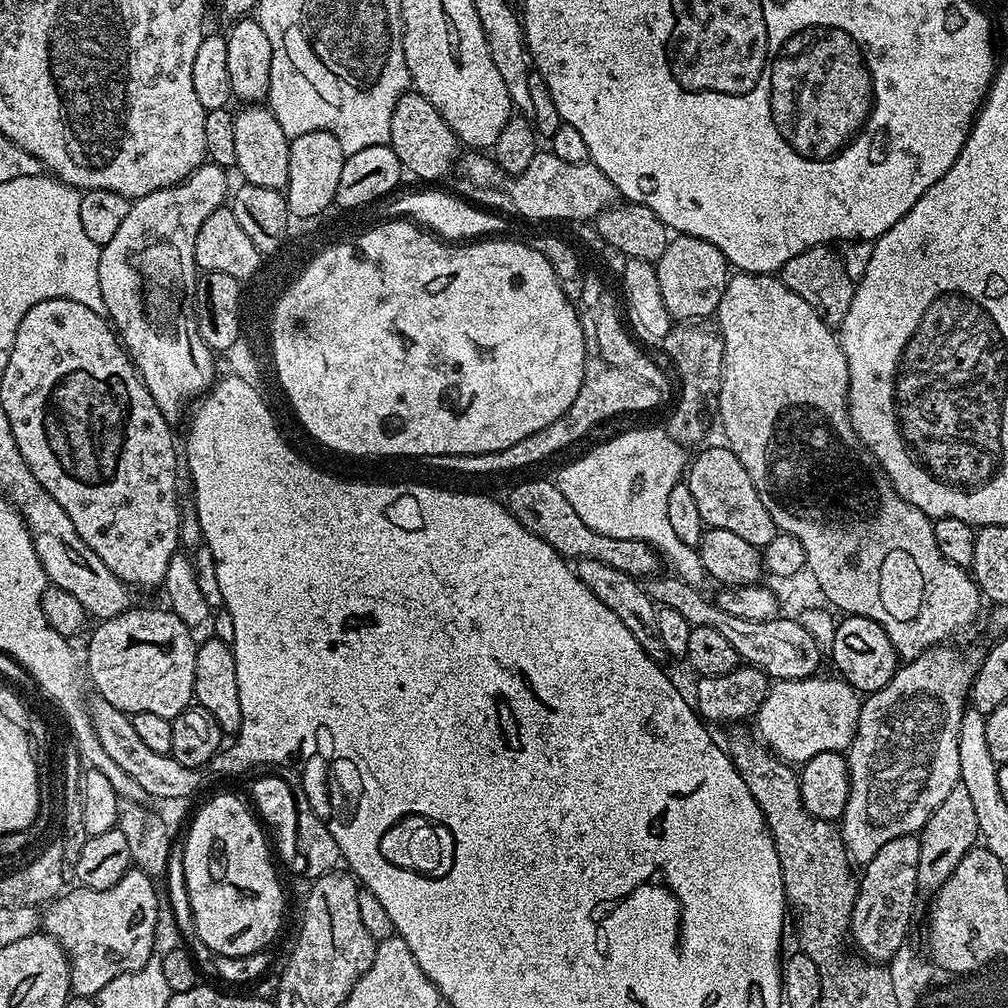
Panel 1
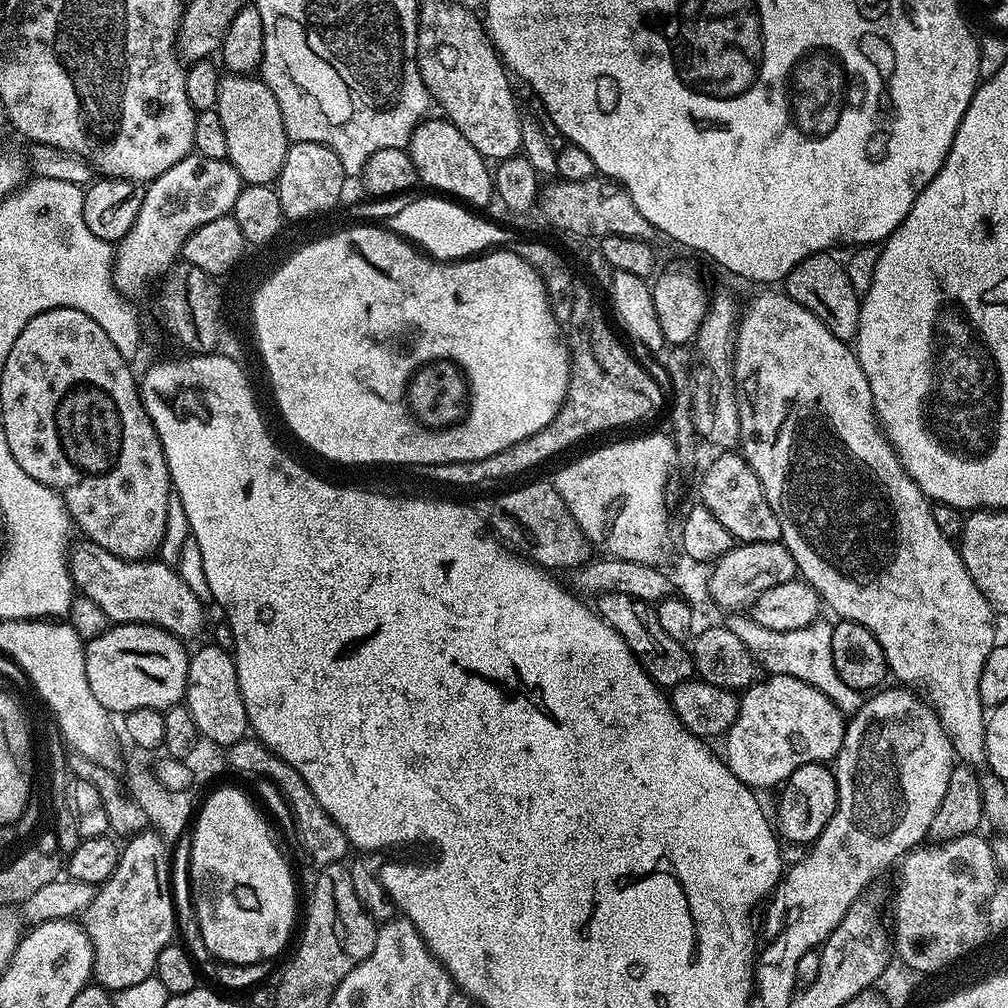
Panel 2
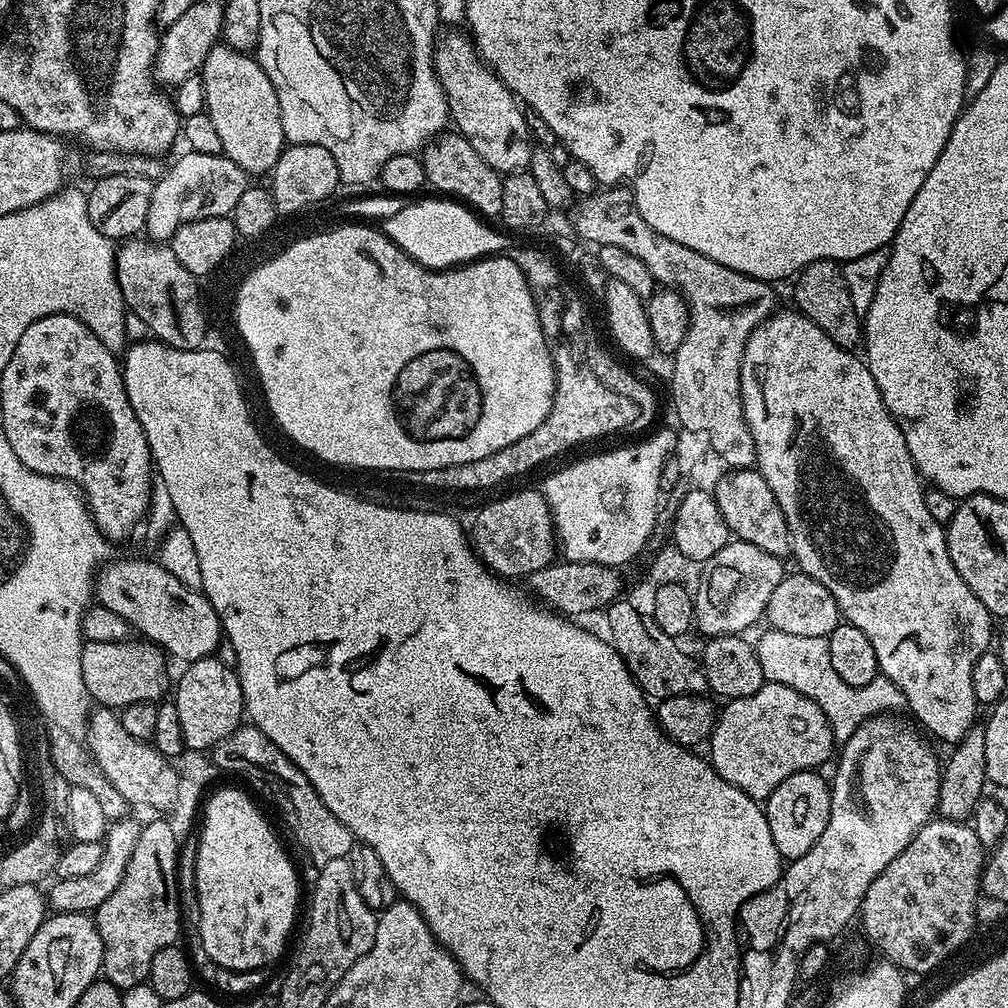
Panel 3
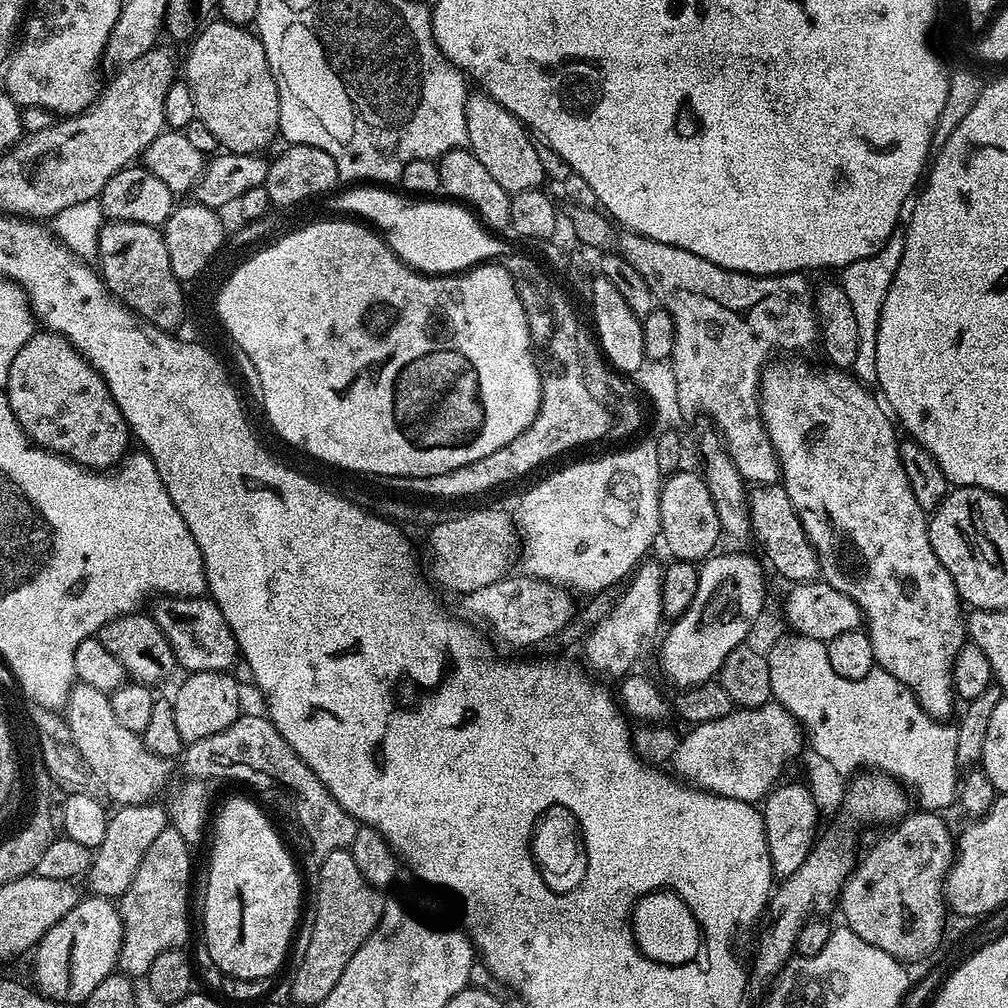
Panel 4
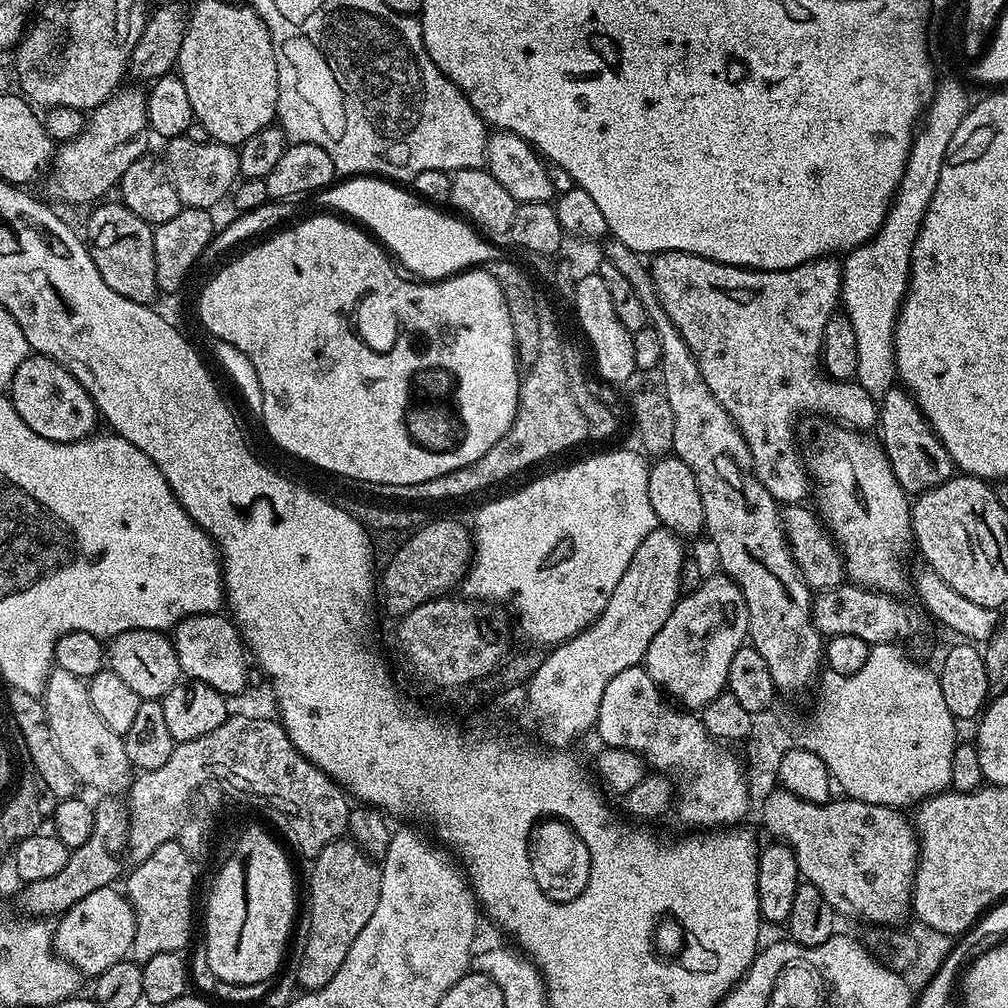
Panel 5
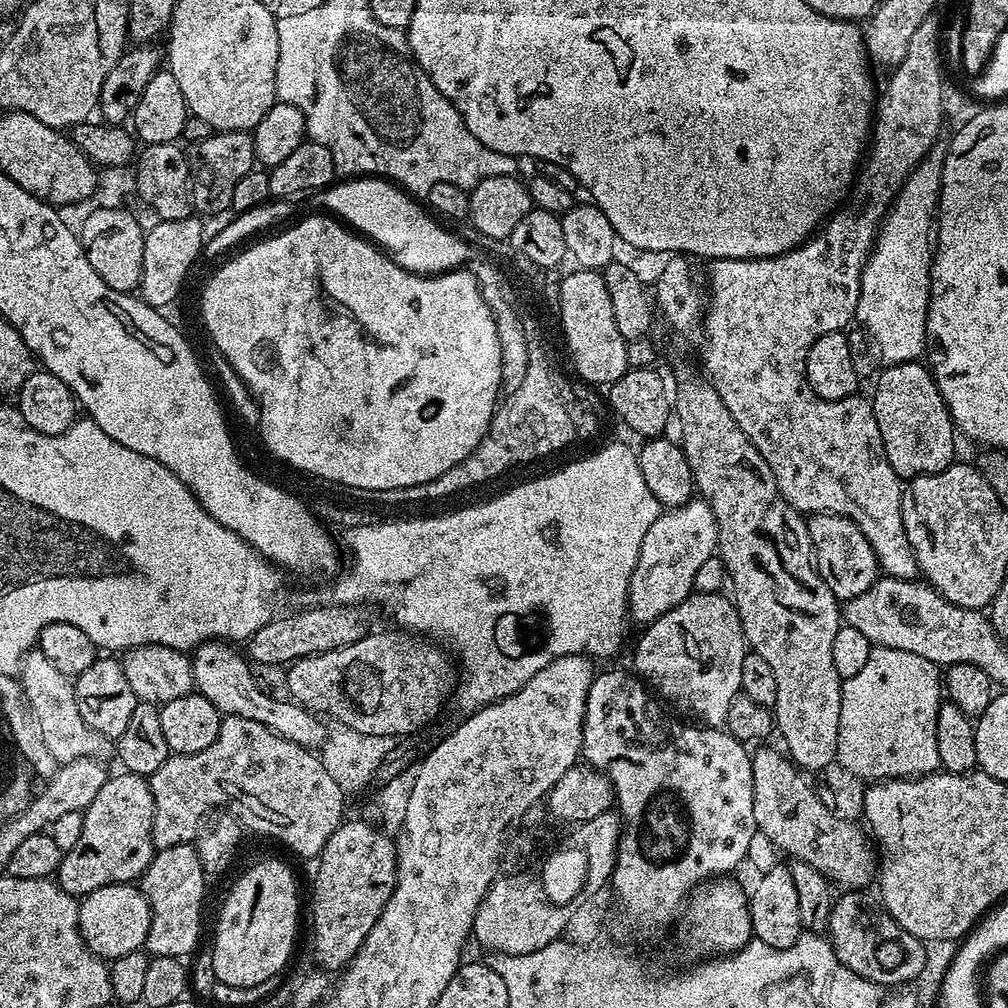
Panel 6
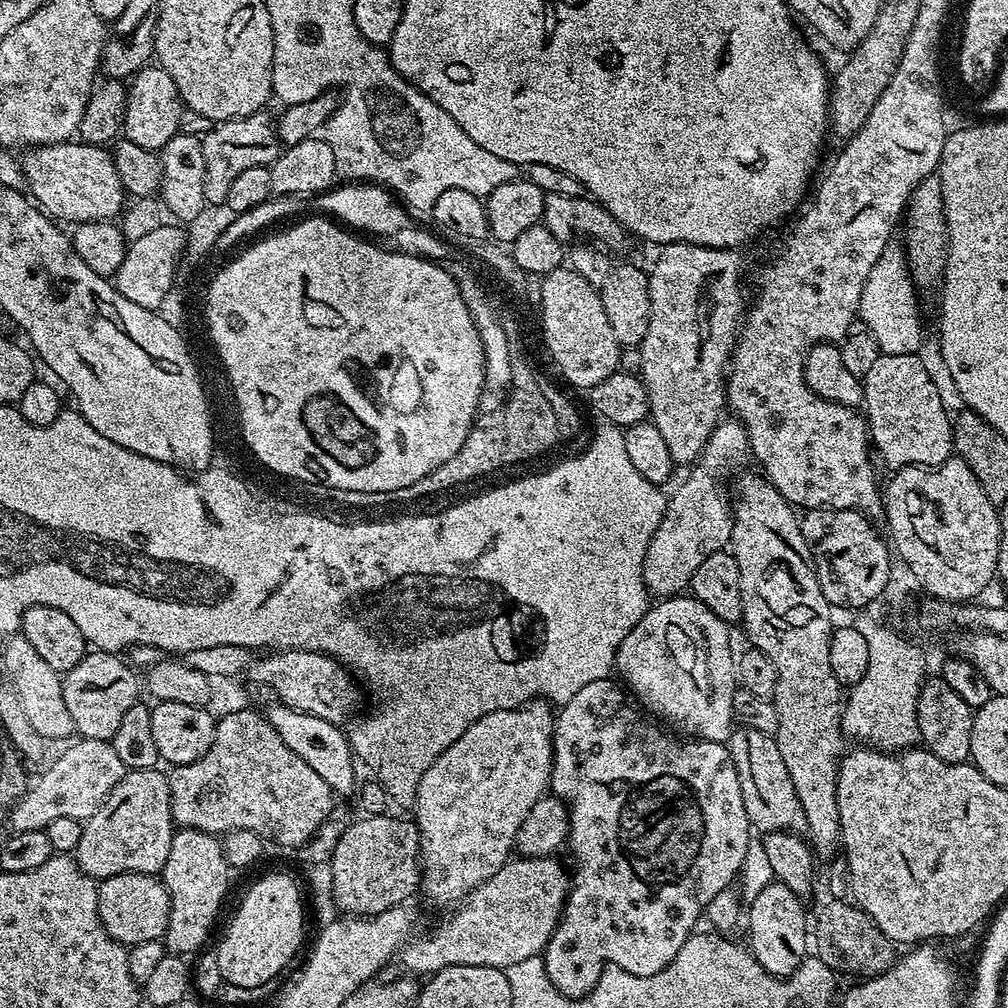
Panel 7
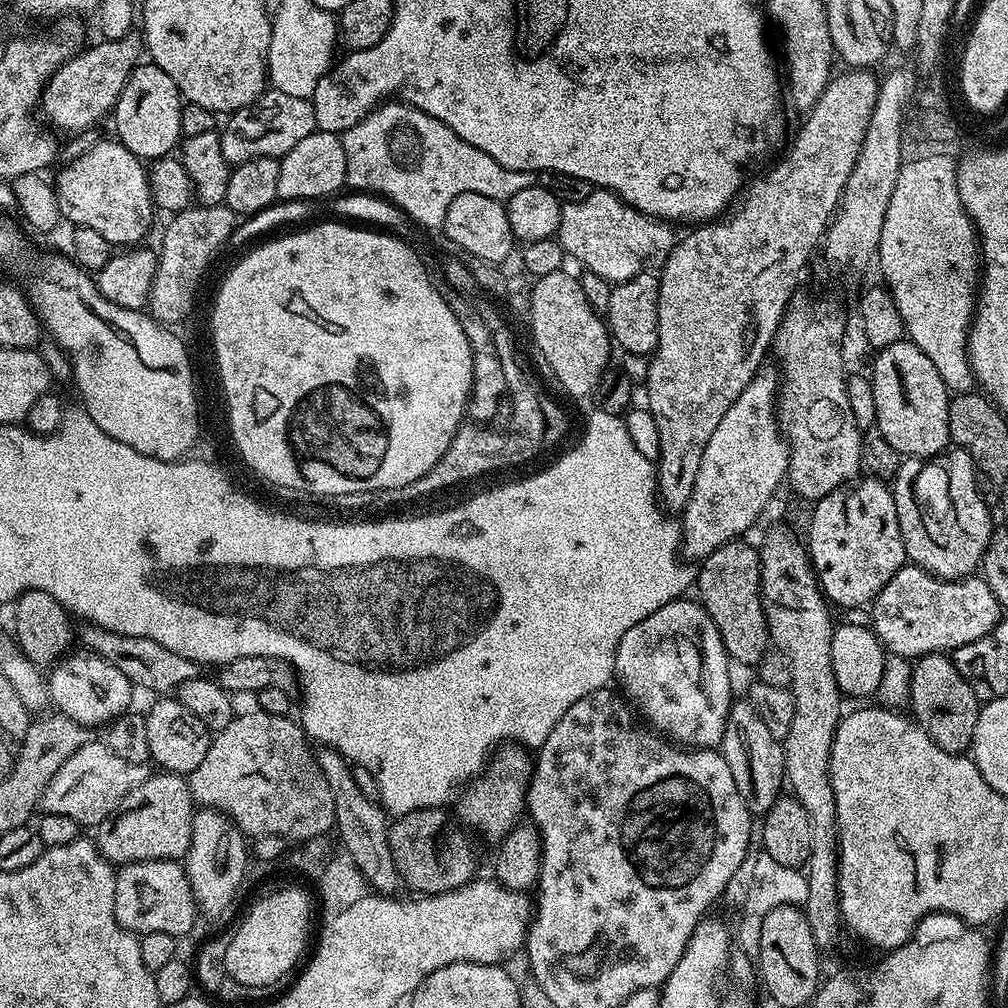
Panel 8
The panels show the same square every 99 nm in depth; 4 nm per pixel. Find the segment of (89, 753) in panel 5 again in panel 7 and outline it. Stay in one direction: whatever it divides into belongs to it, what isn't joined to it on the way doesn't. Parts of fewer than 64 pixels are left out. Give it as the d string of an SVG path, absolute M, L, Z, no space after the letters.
M22 634L11 637L10 643L5 645L4 669L5 675L18 690L19 701L30 721L41 739L48 738L56 740L73 735L75 728L70 712L66 710L63 679L61 673L51 669L41 657L38 650Z

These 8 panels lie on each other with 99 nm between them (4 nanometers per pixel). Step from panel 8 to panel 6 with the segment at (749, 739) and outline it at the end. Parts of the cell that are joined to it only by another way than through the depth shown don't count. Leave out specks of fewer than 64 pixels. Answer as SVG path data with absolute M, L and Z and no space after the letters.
M760 746L752 752L752 770L754 774L754 822L756 831L761 832L776 849L784 852L792 860L801 860L814 870L818 870L833 885L844 890L864 890L867 884L873 883L878 872L878 856L874 851L873 841L869 833L859 823L852 820L843 820L831 808L823 805L819 800L819 794L815 787L808 785L809 777L801 769L792 763L791 759L783 751L775 752L772 748Z

